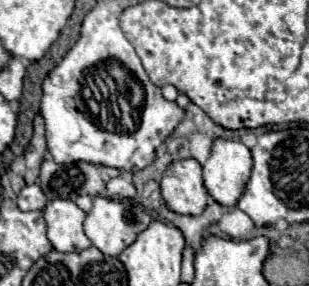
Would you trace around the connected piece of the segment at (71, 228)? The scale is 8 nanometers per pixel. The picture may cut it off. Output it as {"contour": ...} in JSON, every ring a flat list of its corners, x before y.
{"contour":[[52,200,44,208,48,240,58,252,82,252,90,246,82,230,84,212,72,200]]}

